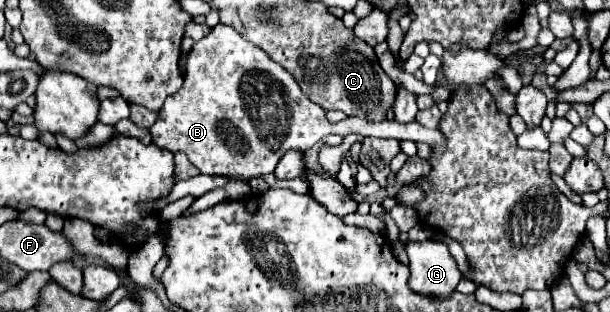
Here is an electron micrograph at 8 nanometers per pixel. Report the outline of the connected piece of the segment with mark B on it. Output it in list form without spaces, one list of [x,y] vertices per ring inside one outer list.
[[[219,23],[213,27],[213,31],[197,41],[193,45],[193,51],[189,53],[187,59],[187,73],[185,73],[185,83],[183,87],[167,97],[159,111],[157,123],[149,129],[153,143],[159,147],[165,147],[171,153],[183,151],[189,161],[203,173],[203,175],[221,175],[229,179],[241,179],[249,181],[255,177],[263,177],[275,171],[279,159],[287,151],[307,151],[311,149],[317,141],[321,141],[325,135],[335,133],[341,137],[347,137],[351,133],[357,135],[371,135],[371,137],[393,137],[397,141],[409,139],[409,141],[423,141],[427,145],[443,143],[443,137],[437,129],[427,129],[421,127],[417,121],[411,123],[399,123],[399,121],[367,121],[359,117],[347,117],[343,123],[329,123],[325,117],[325,111],[309,101],[305,93],[301,93],[297,81],[281,67],[277,65],[271,57],[265,55],[257,45],[249,43],[233,27],[227,27]]]

